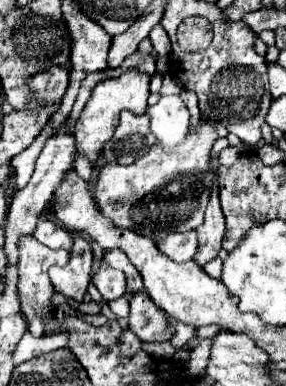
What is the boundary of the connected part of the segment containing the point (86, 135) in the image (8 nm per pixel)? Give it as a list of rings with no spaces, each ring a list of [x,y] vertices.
[[[129,70],[115,80],[105,80],[95,86],[91,100],[85,104],[79,120],[77,120],[77,154],[85,156],[91,164],[97,162],[103,146],[113,138],[115,128],[119,126],[119,114],[129,110],[133,114],[143,114],[147,110],[149,98],[149,76],[139,70]]]

